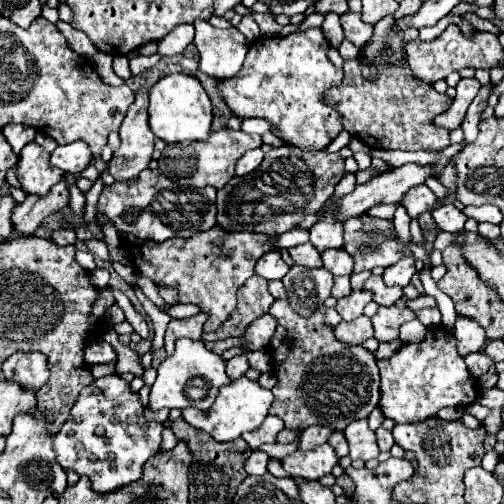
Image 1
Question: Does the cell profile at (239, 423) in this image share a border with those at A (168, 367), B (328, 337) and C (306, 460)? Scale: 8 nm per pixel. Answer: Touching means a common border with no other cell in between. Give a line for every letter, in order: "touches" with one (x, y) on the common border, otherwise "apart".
A: touches (213, 401)
B: touches (272, 402)
C: apart

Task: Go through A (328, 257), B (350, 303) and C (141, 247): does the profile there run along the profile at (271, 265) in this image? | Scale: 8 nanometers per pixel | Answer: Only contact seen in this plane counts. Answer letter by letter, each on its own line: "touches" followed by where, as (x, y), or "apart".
A: apart
B: apart
C: touches (261, 256)

